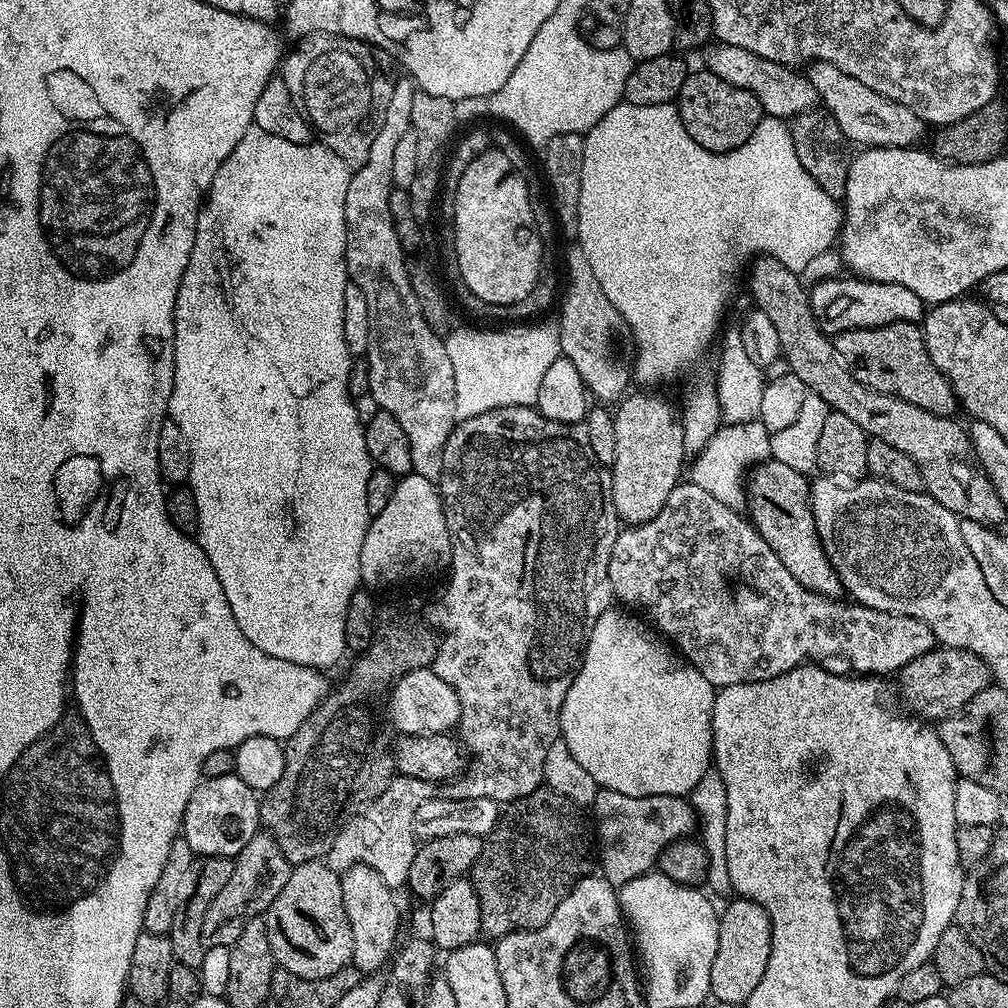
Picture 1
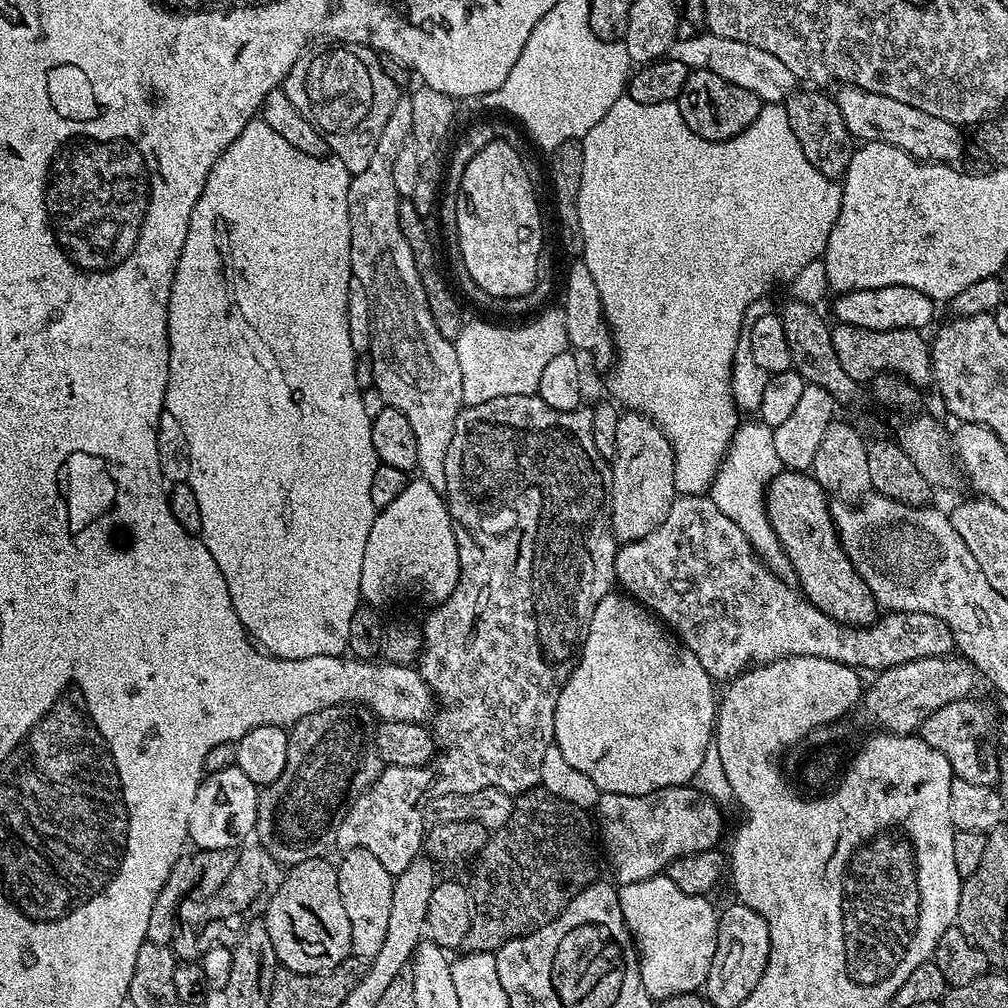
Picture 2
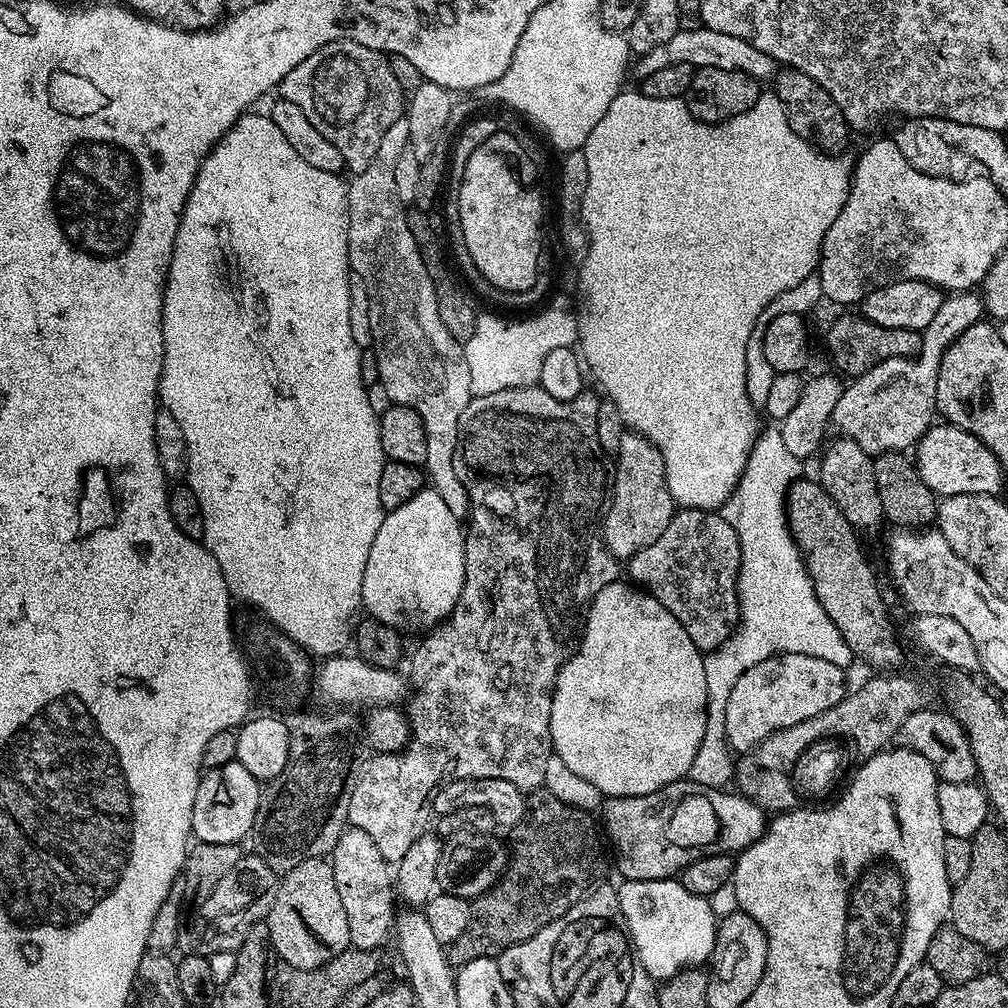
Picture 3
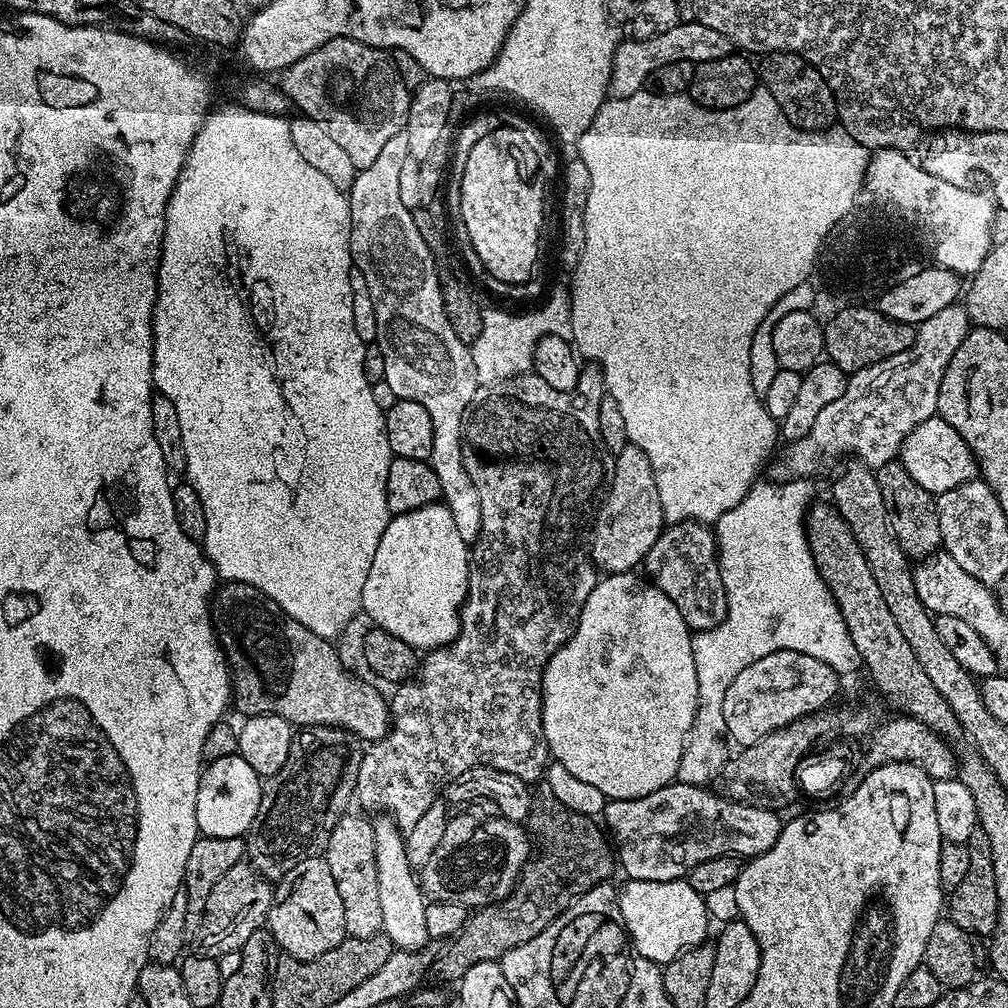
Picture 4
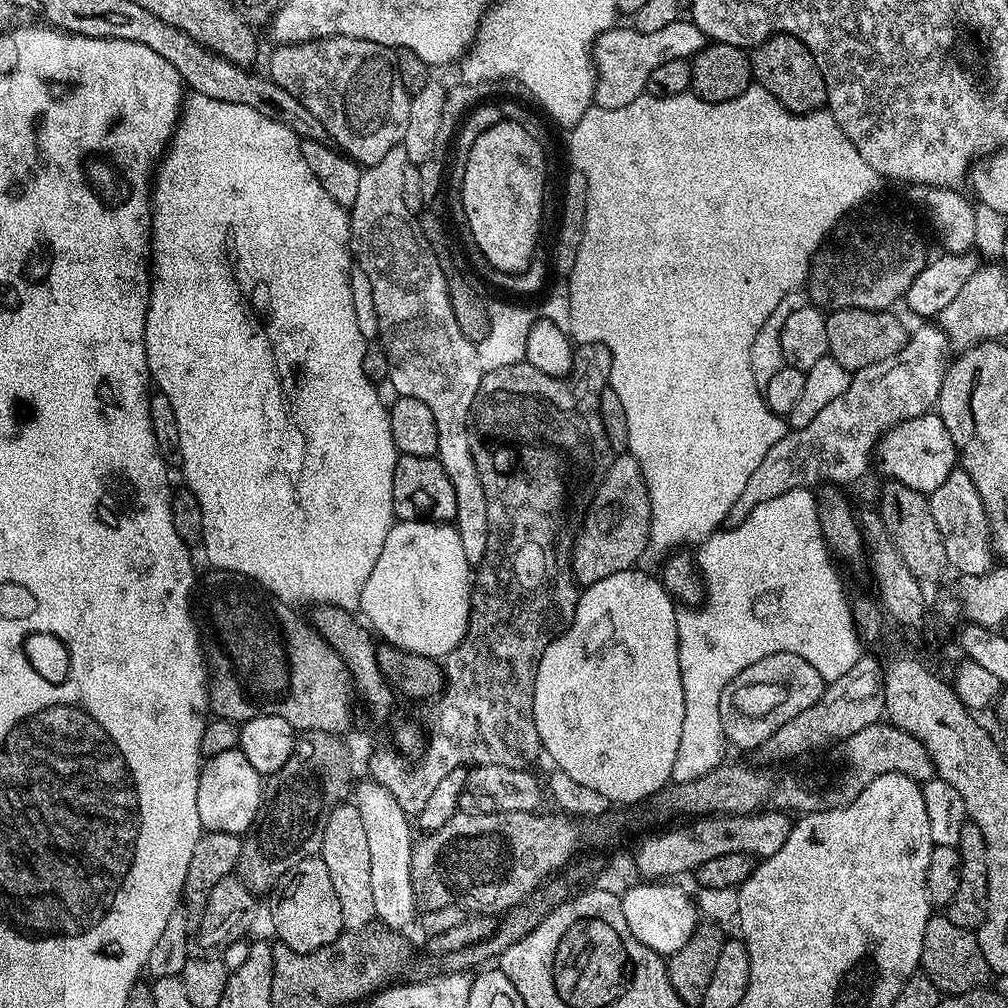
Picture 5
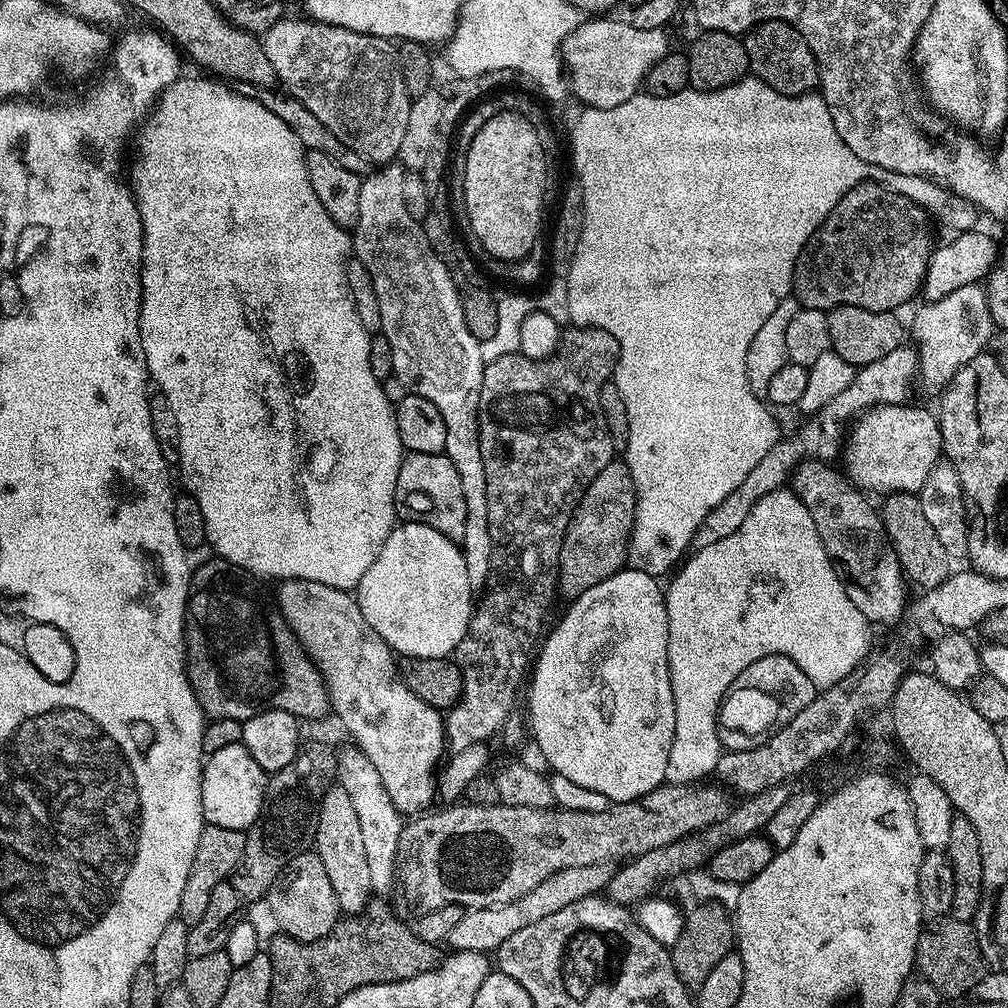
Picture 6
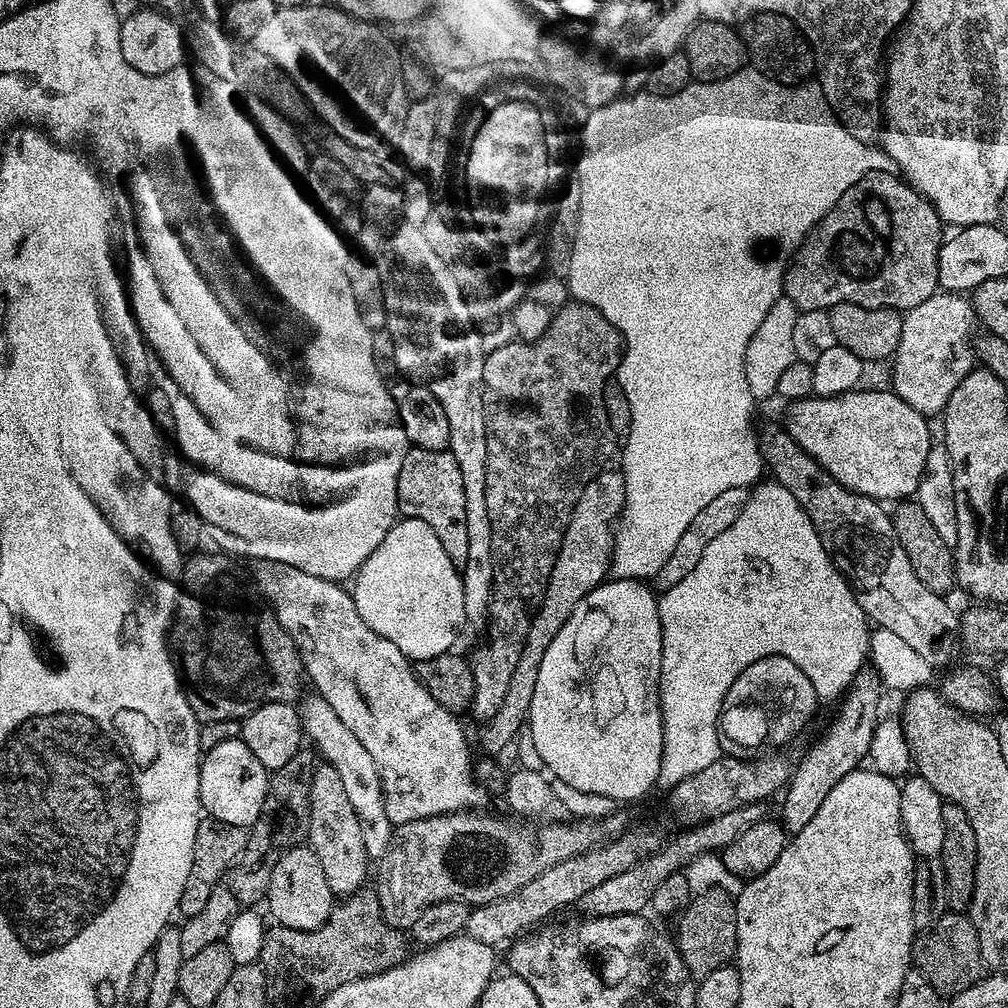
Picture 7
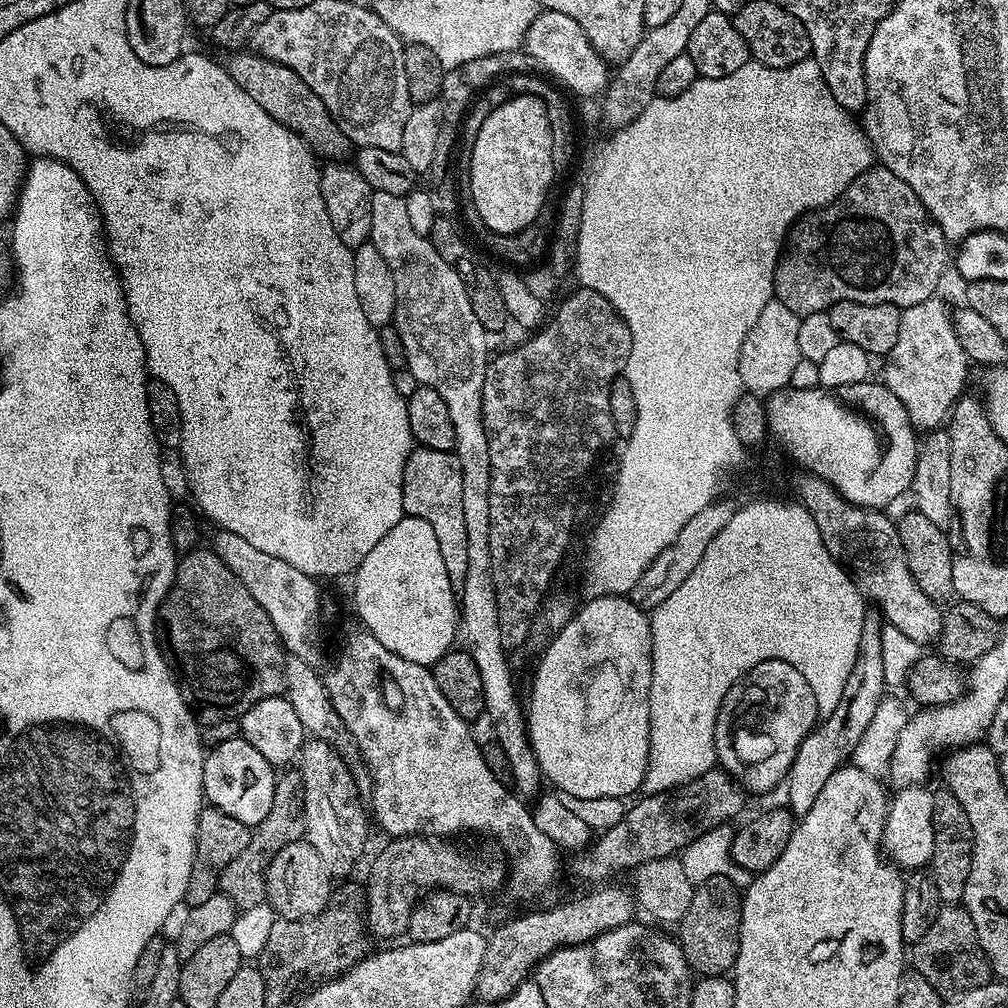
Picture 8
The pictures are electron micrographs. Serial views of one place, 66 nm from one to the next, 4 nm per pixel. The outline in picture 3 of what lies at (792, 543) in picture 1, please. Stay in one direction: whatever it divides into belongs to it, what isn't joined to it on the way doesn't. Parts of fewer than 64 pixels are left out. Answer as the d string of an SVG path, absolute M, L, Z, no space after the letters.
M815 479L793 480L788 488L786 511L788 529L798 546L808 576L822 602L822 610L830 614L830 622L838 626L842 638L850 646L853 657L865 660L872 670L900 670L904 664L904 652L896 637L896 628L888 617L884 596L876 585L876 576L860 553L857 529L838 510L834 498L826 494Z

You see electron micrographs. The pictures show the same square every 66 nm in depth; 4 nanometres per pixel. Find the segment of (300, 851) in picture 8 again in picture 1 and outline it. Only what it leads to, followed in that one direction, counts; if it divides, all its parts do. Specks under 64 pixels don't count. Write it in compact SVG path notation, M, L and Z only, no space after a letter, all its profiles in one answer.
M323 859L293 867L282 894L274 898L266 913L270 950L277 965L298 978L326 978L352 964L352 935L342 906L340 873Z

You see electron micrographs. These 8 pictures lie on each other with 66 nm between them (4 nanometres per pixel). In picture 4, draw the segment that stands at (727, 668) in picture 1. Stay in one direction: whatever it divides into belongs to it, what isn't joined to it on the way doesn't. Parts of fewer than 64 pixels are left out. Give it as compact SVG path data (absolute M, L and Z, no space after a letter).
M683 520L681 524L671 524L654 542L646 559L647 579L656 585L678 611L688 627L696 632L718 626L724 621L728 609L728 599L722 586L720 561L716 555L716 533L699 520Z

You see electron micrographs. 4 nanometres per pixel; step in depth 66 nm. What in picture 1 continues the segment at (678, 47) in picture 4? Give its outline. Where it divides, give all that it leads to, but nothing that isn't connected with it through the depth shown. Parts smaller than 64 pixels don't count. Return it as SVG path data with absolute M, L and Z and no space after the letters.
M717 43L715 47L707 49L707 71L718 74L718 78L722 78L722 82L730 82L730 86L742 86L742 90L750 90L750 94L758 98L765 116L777 116L779 120L787 121L817 107L816 91L803 71L793 70L787 64L779 64L758 54L750 54L750 50L742 50L742 46Z

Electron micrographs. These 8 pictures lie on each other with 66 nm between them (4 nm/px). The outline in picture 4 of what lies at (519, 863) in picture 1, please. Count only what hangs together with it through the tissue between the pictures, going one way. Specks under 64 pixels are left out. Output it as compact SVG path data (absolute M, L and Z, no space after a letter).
M546 780L541 781L536 787L532 792L531 810L526 826L529 833L536 839L538 851L529 857L527 866L520 872L520 878L511 894L503 900L498 900L473 911L464 928L460 931L459 937L455 937L443 951L444 976L452 982L458 982L465 976L466 971L470 970L470 967L476 966L478 962L498 962L515 946L520 946L522 943L536 938L554 918L560 916L582 893L613 879L611 876L612 868L614 872L614 848L605 829L593 817L570 811L562 805L562 802L558 802Z

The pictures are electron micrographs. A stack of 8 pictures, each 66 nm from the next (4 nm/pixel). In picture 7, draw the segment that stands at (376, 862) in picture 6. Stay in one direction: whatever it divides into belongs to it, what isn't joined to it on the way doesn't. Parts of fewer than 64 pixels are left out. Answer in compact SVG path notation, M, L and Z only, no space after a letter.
M318 694L305 695L299 701L300 724L304 727L305 737L321 752L323 763L334 766L338 770L338 778L342 778L342 786L346 786L346 798L350 798L350 806L354 806L354 814L358 814L358 827L362 829L362 842L366 842L366 854L370 858L379 858L386 854L392 845L394 826L390 818L386 818L384 791L378 778L378 766L374 766L374 758L366 751L366 746L354 738L350 726L334 714L334 706L326 702Z

